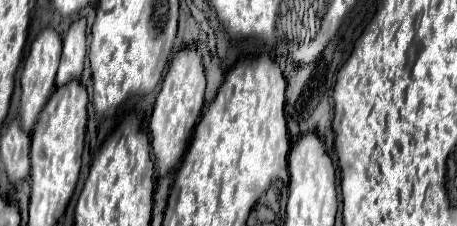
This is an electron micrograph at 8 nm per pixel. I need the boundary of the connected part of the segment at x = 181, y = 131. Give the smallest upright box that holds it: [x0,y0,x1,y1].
[150,45,206,175]

